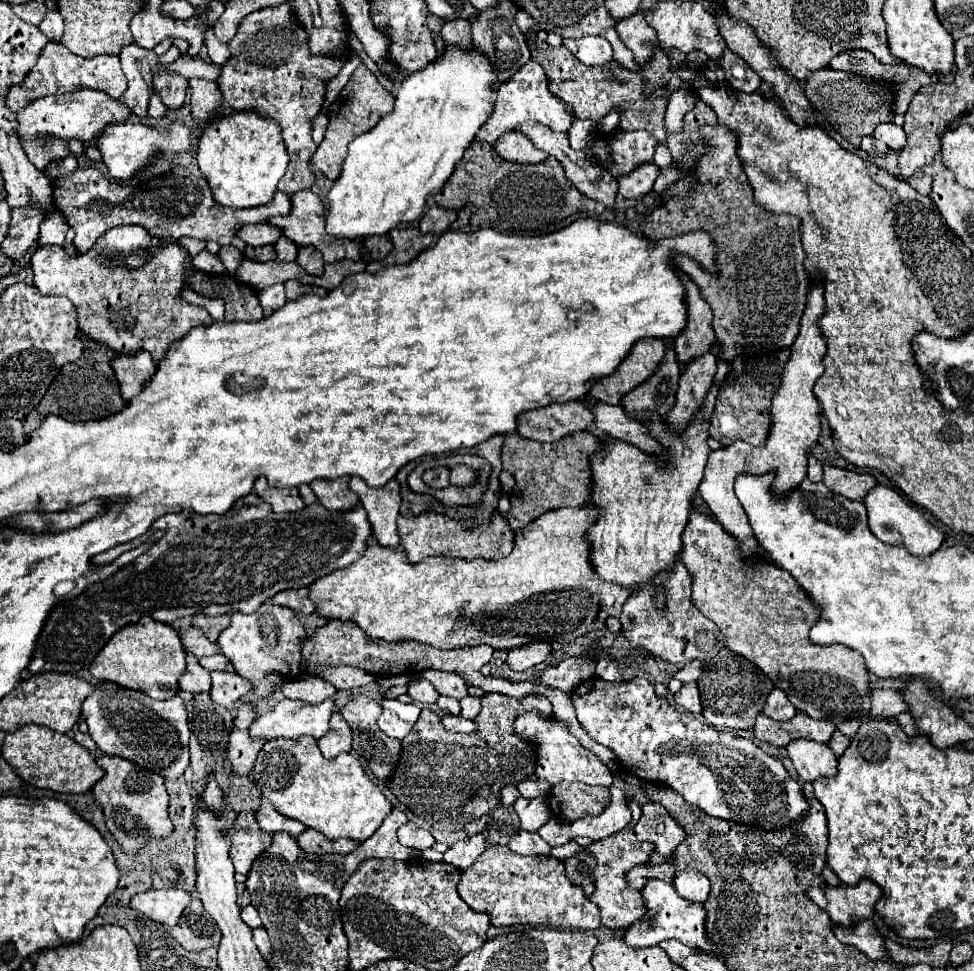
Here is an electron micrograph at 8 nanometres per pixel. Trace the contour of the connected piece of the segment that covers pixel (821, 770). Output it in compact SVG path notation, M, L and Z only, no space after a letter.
M793 740L787 744L789 758L803 782L837 774L837 758L827 744L811 740Z

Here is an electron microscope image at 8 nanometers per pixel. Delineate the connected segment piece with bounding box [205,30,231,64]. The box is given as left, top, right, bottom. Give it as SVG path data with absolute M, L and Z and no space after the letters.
M207 30L205 34L205 44L209 48L209 58L215 62L215 64L225 64L229 58L231 58L231 52L229 52L229 46L227 44L221 44L213 30Z

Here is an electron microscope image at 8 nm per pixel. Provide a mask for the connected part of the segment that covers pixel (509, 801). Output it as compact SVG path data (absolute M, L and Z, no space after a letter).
M509 784L509 786L501 788L501 806L511 808L515 804L515 800L517 800L517 788L515 786Z

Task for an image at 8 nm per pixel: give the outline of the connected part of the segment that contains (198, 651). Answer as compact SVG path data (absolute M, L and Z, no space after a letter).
M191 628L189 632L185 632L185 634L181 636L181 642L183 642L183 648L185 648L185 650L189 650L191 654L195 654L195 656L199 656L199 658L203 658L203 656L213 656L213 654L219 652L217 644L213 644L213 642L211 642L201 630L197 630L197 628Z

